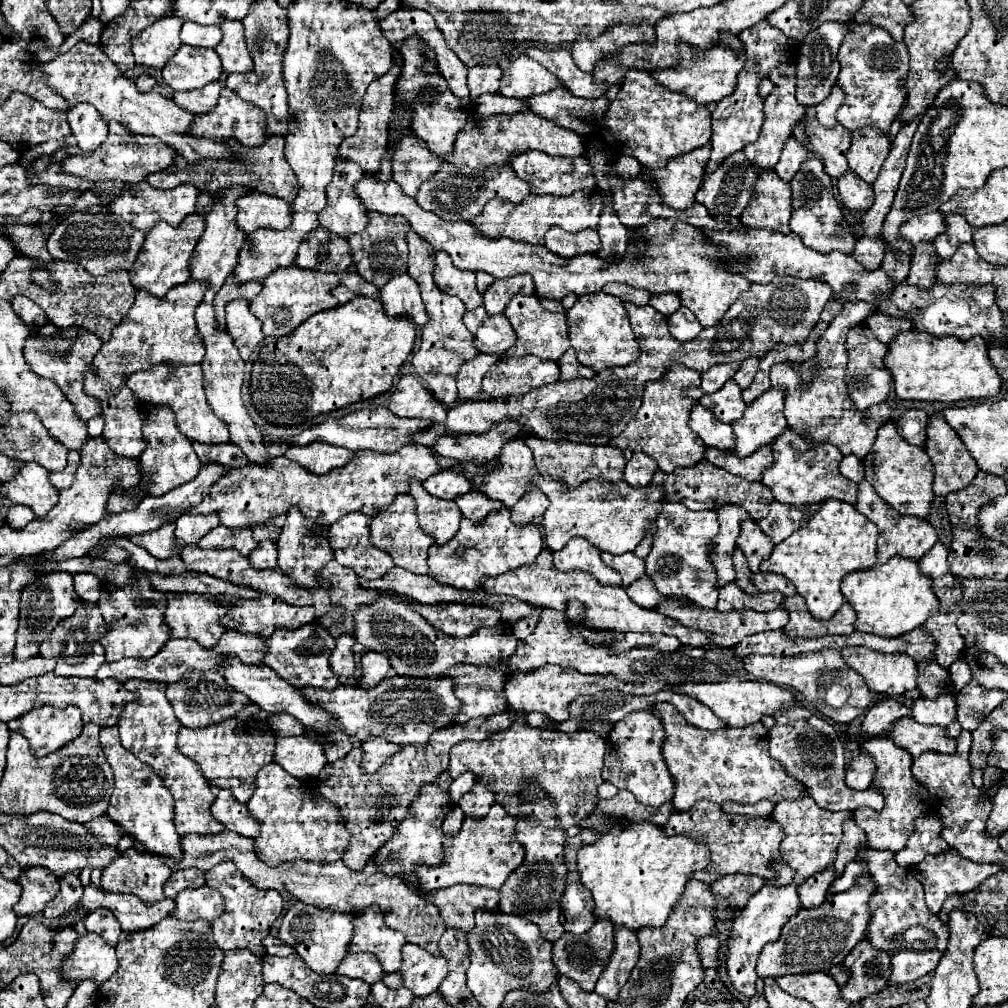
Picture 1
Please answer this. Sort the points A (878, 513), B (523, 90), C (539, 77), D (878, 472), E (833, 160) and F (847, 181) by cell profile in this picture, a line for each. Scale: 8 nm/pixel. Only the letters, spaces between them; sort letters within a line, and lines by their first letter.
A
B C
D
E
F

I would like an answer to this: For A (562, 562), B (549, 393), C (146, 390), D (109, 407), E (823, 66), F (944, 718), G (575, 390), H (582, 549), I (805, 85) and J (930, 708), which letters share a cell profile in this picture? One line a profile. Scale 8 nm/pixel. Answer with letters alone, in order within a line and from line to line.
A H
B G
C
D
E I
F J

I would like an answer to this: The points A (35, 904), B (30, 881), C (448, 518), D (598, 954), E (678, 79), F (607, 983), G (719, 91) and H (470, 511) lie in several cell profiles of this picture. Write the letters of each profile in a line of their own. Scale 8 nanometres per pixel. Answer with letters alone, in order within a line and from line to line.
A B
C
D
E G
F
H

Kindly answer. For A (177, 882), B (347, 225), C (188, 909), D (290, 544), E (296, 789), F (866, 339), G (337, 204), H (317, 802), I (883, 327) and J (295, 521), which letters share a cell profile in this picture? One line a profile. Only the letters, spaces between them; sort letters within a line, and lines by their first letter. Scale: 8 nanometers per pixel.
A
B G
C
D J
E H
F
I

